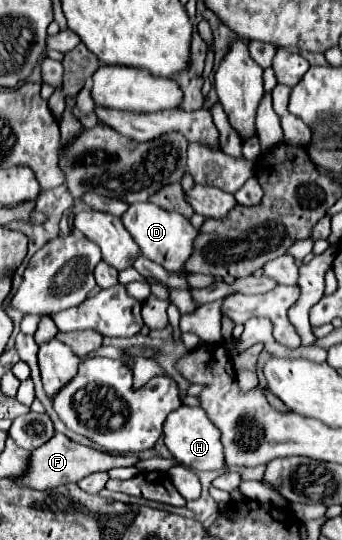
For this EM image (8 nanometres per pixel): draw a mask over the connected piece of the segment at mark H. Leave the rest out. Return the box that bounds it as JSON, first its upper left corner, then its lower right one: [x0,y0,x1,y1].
[165,405,227,471]

